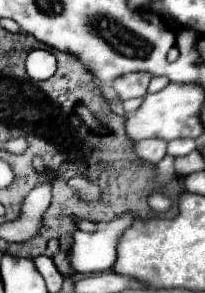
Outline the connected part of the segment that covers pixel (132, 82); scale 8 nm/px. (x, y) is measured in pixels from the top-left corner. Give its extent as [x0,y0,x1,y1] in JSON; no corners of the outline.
[113,72,151,100]

